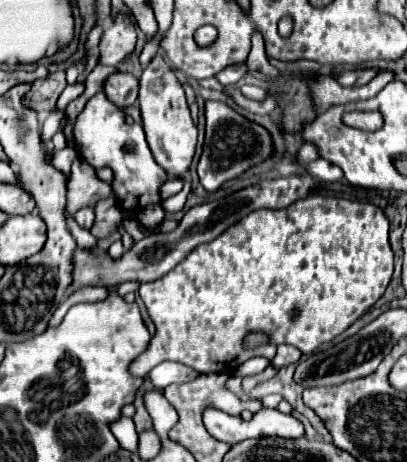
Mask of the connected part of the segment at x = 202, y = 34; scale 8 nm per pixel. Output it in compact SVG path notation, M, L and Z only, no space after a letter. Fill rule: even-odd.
M211 25L200 27L195 33L195 41L199 46L207 46L217 38L217 30Z

